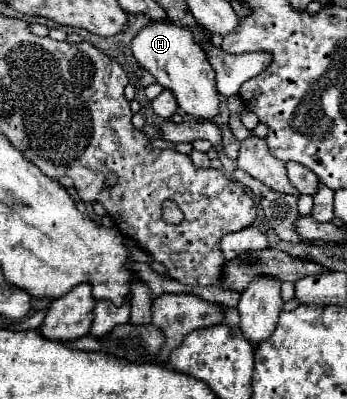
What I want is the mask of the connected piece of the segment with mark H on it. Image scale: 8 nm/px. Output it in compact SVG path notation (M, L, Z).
M171 21L149 23L145 29L137 33L137 37L131 43L131 49L139 65L147 69L157 79L159 85L163 85L175 95L177 105L187 115L211 121L219 113L219 93L217 93L215 71L211 69L203 49L193 41L193 35L187 27L179 27Z

